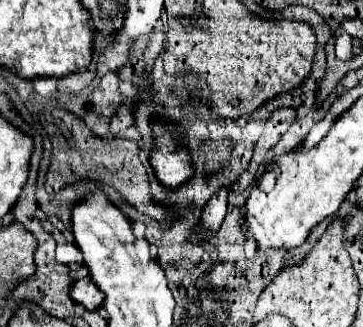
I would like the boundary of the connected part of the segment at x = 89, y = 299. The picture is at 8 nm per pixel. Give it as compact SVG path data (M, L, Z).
M84 277L84 279L74 281L72 289L70 289L70 297L90 311L98 309L104 301L104 293L98 289L98 285L92 281L92 277Z

